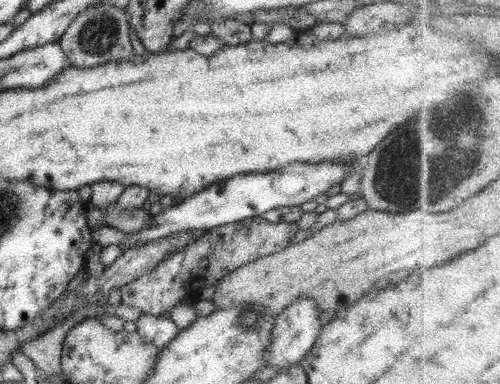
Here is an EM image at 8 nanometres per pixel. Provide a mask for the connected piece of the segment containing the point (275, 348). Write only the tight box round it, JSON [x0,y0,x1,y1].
[263,298,322,368]

